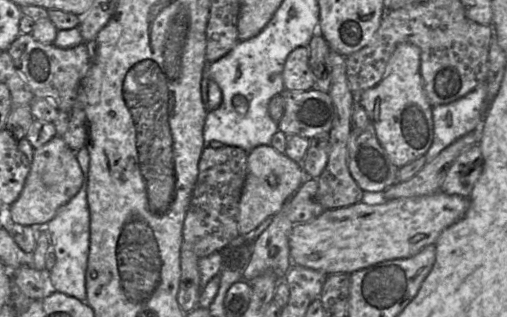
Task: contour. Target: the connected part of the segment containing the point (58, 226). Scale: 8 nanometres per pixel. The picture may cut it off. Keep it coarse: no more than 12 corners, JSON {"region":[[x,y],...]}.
{"region":[[89,152],[79,191],[46,224],[55,291],[86,301]]}

